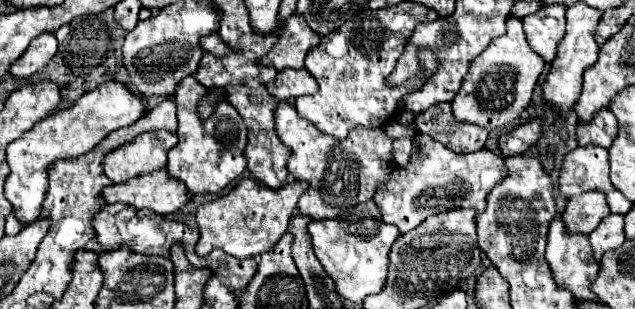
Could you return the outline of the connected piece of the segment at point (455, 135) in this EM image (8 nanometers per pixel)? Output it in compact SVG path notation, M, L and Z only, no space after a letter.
M440 103L416 117L416 129L440 141L454 153L474 153L484 147L488 131L478 125L458 123L452 117L450 103Z

